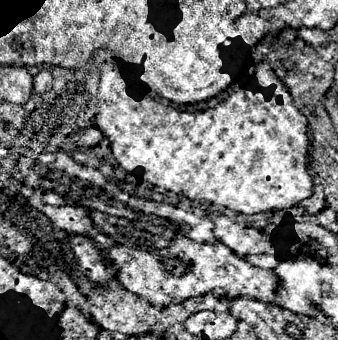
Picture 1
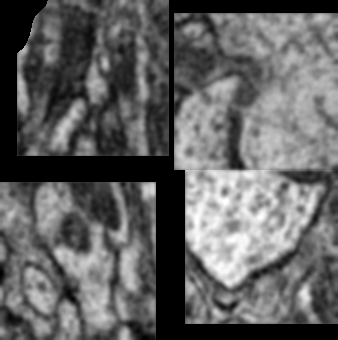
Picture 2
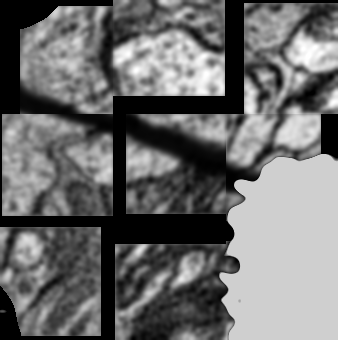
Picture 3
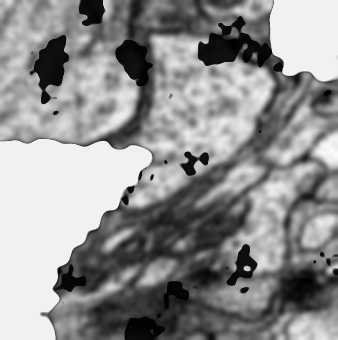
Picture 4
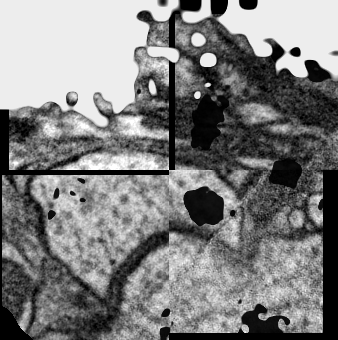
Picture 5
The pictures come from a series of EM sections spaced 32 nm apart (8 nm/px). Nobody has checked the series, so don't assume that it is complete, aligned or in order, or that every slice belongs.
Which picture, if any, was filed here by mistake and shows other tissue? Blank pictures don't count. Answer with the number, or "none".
none

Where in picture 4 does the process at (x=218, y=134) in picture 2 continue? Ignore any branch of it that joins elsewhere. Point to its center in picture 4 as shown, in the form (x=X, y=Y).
(x=207, y=101)

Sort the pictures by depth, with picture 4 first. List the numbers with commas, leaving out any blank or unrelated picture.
4, 3, 5, 1, 2

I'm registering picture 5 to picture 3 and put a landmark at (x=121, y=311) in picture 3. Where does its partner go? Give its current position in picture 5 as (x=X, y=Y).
(x=325, y=141)

